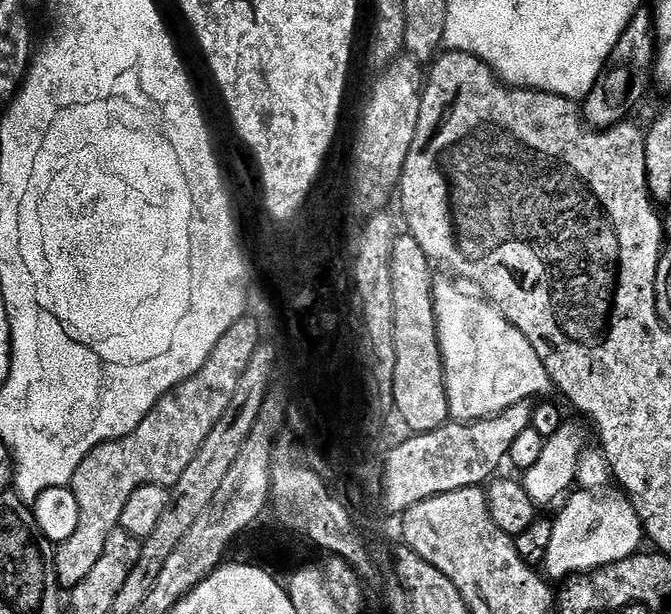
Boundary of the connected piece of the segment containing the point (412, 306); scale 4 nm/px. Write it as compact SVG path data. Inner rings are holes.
M404 234L396 240L394 254L392 255L392 283L390 285L390 295L394 298L394 308L400 308L400 378L397 380L403 388L408 388L408 392L400 392L400 388L394 386L393 400L396 403L397 414L402 417L408 416L404 423L409 427L412 434L426 433L438 430L444 424L449 423L448 399L446 394L436 396L424 396L424 380L428 380L428 388L436 388L436 380L432 380L432 368L436 368L436 363L440 361L440 353L433 352L432 348L424 348L420 344L420 332L436 334L436 306L434 303L434 279L432 280L433 265L428 259L428 255L421 250L418 242L413 236Z

